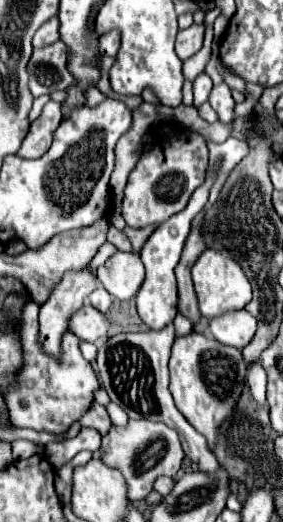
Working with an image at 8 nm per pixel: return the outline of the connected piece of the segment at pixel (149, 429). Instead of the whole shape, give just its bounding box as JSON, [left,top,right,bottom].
[103,419,185,503]

